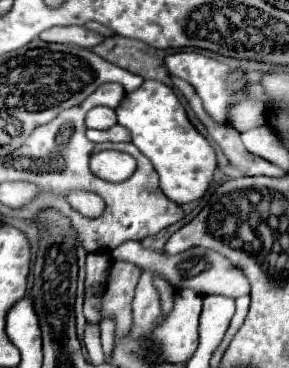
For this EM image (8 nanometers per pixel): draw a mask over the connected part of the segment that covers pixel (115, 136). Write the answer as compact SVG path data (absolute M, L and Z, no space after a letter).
M119 124L108 130L87 129L86 136L92 142L131 142L129 130Z

